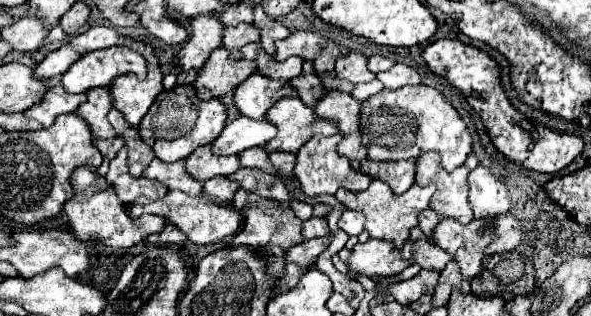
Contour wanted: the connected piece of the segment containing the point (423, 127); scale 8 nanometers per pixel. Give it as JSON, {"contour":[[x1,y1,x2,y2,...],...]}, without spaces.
{"contour":[[403,86,397,90,381,90,363,102,361,110,361,140,369,146,369,158,379,162,417,158,423,152,435,150,441,154,441,164,455,170,471,154,473,138,459,112,445,96,431,86]]}

